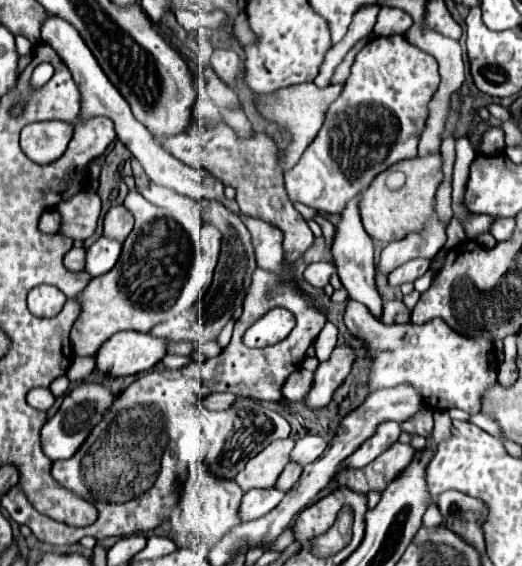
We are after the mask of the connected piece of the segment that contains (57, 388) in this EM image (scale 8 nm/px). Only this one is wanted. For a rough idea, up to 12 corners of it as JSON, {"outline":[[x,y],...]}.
{"outline":[[66,375],[56,378],[50,390],[57,398],[66,393],[70,381]]}

